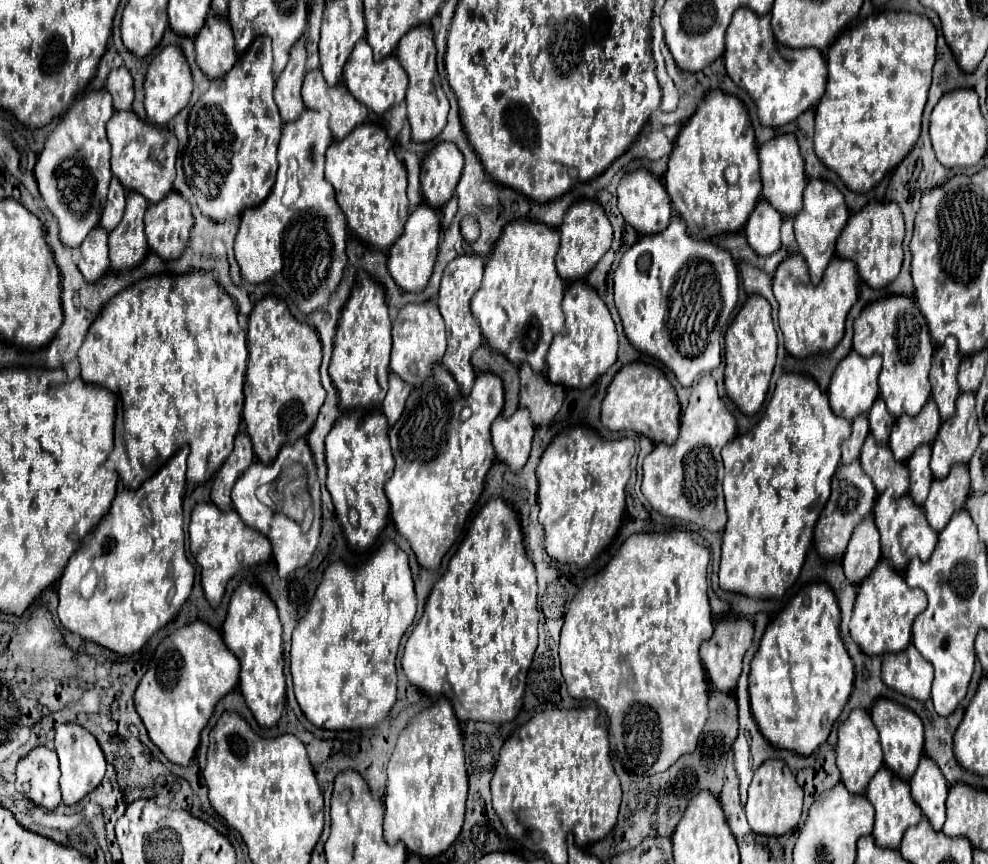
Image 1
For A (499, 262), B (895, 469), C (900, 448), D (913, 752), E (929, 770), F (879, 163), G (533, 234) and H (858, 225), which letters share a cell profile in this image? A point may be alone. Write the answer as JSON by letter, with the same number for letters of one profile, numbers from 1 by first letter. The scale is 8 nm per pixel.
{"A":1,"B":2,"C":3,"D":4,"E":5,"F":6,"G":1,"H":7}

